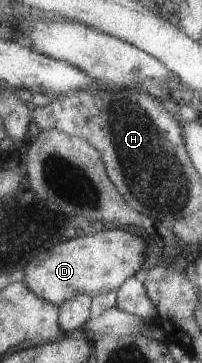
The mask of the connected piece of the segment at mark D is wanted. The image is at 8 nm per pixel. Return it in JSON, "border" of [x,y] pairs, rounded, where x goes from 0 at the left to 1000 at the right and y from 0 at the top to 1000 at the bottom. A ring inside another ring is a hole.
{"border":[[[559,625],[540,636],[500,636],[480,647],[381,653],[361,664],[322,664],[173,719],[144,725],[124,741],[114,771],[193,818],[213,815],[243,829],[302,840],[317,829],[401,807],[455,815],[510,813],[584,799],[653,763],[708,758],[703,738],[738,702],[738,669],[718,653],[678,642],[639,642],[639,631]]]}

